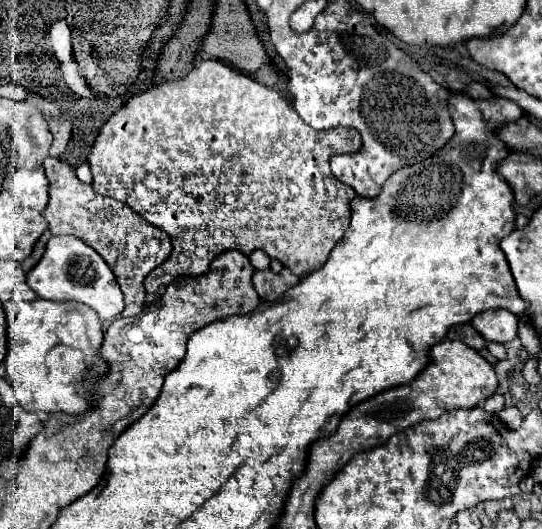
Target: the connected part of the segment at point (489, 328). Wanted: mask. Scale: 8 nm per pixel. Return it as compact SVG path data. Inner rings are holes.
M499 308L477 314L471 324L485 340L505 344L517 336L517 322L519 318L513 312Z

